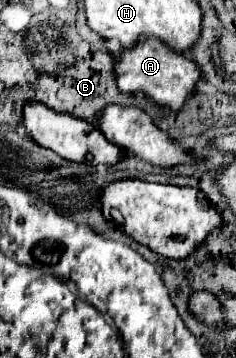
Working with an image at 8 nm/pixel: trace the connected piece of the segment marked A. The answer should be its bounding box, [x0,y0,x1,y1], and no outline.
[113,39,201,111]

